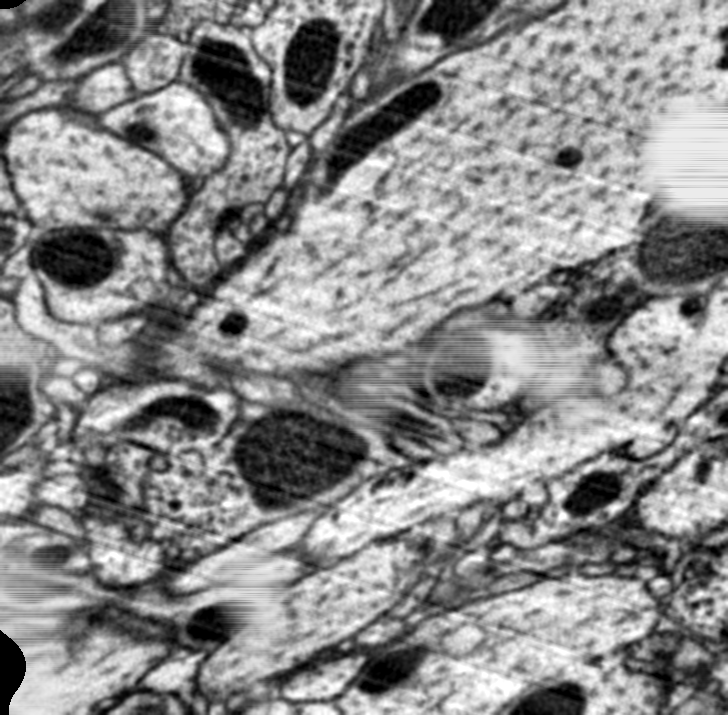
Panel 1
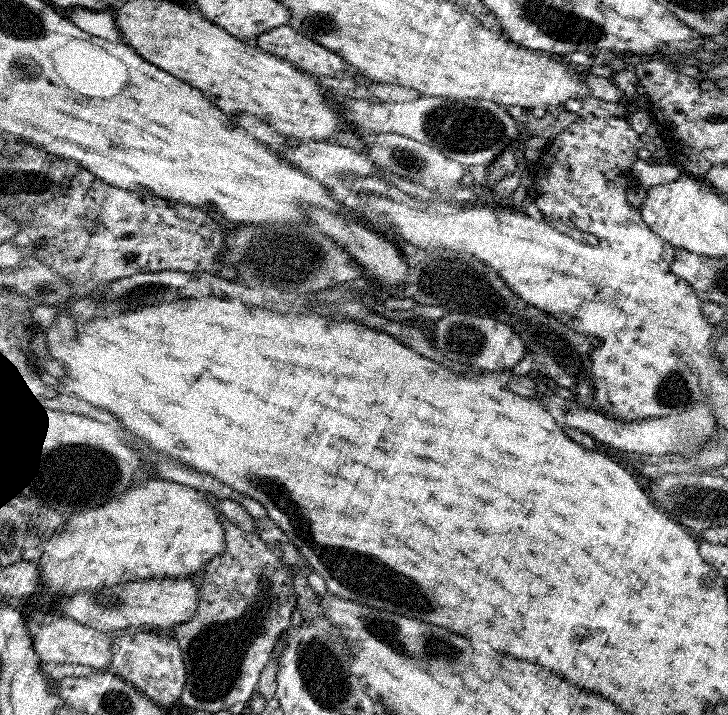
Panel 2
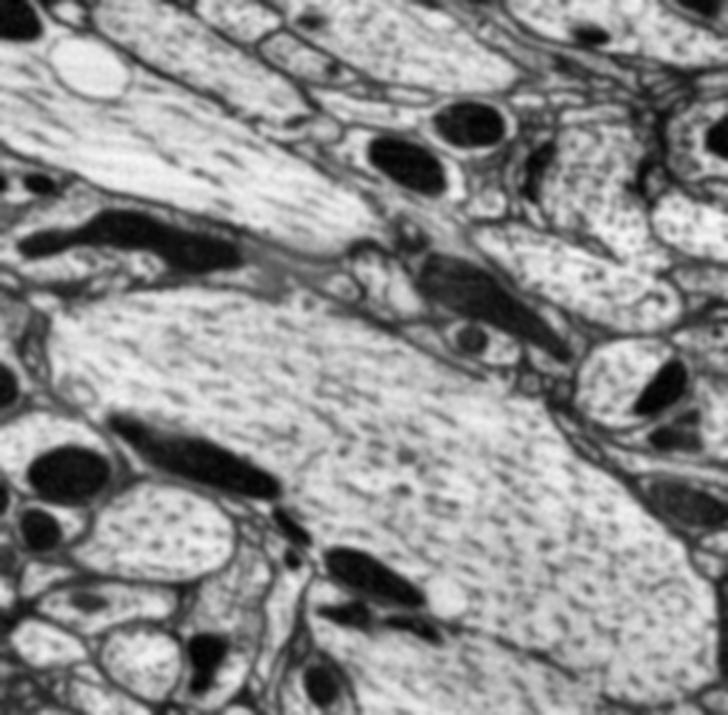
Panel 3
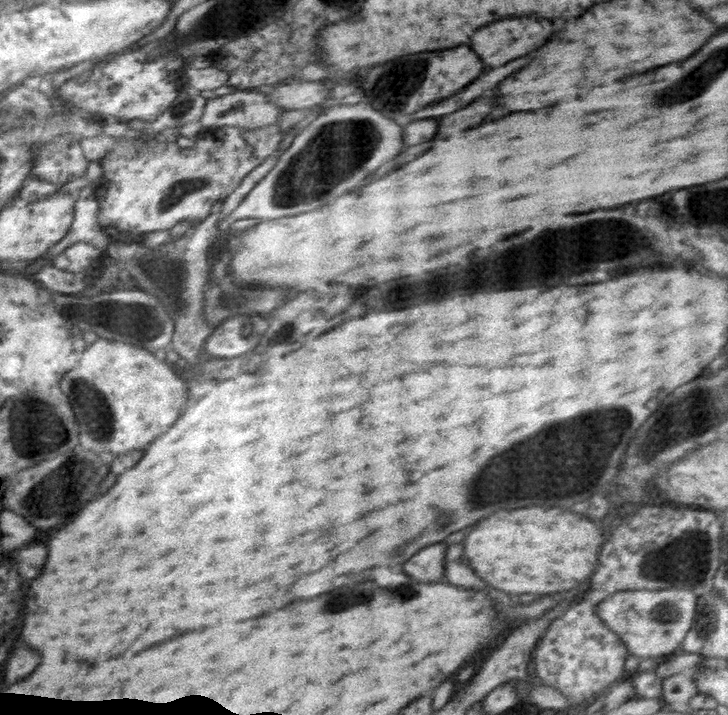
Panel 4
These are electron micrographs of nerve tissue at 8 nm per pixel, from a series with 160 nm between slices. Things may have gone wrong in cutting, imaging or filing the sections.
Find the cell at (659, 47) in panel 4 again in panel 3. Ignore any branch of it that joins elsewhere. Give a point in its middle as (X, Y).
(170, 40)

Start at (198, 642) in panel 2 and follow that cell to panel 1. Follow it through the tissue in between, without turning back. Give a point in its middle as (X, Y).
(220, 61)

